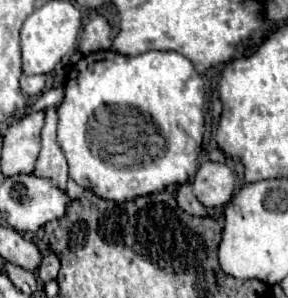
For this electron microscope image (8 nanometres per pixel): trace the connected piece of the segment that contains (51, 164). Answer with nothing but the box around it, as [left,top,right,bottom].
[35,106,67,190]

